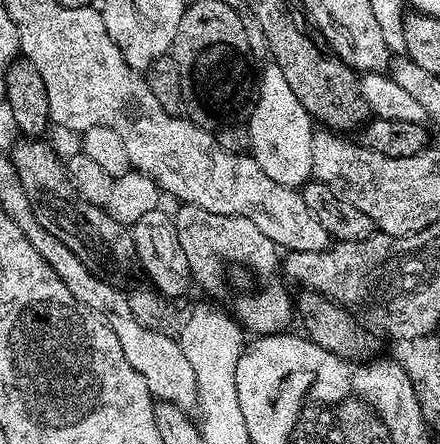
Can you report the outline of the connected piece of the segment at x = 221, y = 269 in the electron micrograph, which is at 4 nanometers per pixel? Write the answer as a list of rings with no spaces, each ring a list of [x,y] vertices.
[[[182,204],[180,208],[181,210],[175,213],[177,234],[179,243],[187,255],[192,280],[196,284],[198,281],[203,288],[215,293],[221,287],[221,277],[225,275],[234,277],[239,284],[243,285],[248,281],[249,273],[254,273],[257,277],[269,277],[276,269],[279,269],[278,245],[271,239],[267,239],[267,235],[263,235],[263,231],[259,231],[259,227],[251,223],[251,219],[243,219],[239,215],[219,215],[215,211],[203,211],[203,207],[198,205]]]

